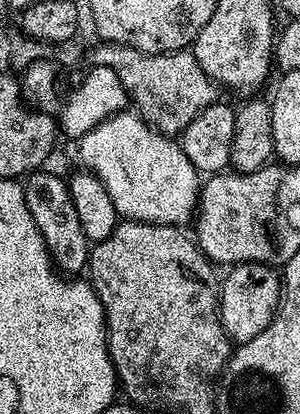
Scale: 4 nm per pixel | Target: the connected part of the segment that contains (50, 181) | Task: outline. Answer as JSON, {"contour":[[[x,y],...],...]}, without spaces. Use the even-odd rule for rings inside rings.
{"contour":[[[38,170],[24,181],[27,210],[31,210],[31,218],[35,218],[39,234],[43,234],[43,242],[54,268],[62,274],[84,273],[89,262],[91,242],[83,234],[83,225],[79,223],[75,202],[71,202],[68,183],[64,179],[60,180],[55,173],[45,171]]]}

